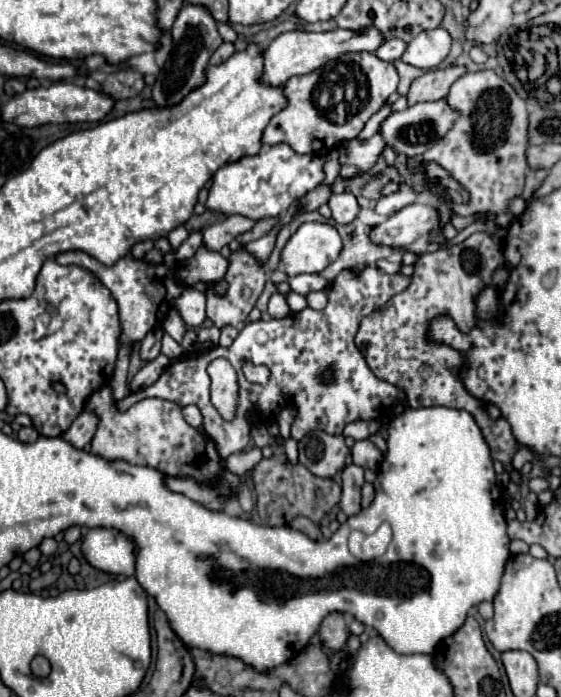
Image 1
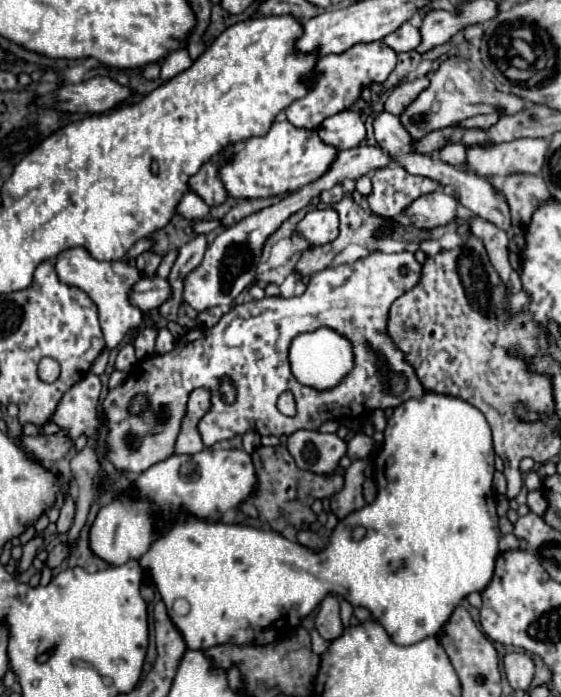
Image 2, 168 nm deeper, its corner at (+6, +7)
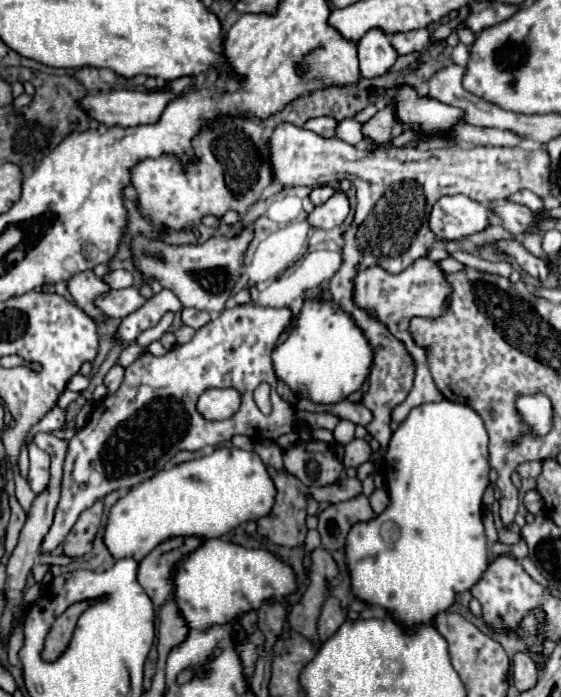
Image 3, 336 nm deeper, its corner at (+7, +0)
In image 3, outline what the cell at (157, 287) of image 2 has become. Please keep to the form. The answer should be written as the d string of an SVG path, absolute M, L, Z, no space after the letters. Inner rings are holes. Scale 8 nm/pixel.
M126 287L126 289L110 289L96 297L94 305L100 309L104 317L114 317L122 319L128 313L136 311L140 305L144 305L144 297L136 287Z

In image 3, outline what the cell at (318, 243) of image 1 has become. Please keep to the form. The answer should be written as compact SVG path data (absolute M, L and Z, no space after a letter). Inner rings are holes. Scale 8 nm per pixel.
M336 191L326 203L314 207L314 211L308 215L308 223L320 229L334 229L340 227L346 215L348 215L348 197L344 191Z

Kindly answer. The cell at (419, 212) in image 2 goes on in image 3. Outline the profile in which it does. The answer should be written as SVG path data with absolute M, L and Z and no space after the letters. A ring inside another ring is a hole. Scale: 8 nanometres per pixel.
M466 195L442 197L430 215L430 229L442 241L456 241L468 235L484 231L492 219L494 211L488 205L482 205Z

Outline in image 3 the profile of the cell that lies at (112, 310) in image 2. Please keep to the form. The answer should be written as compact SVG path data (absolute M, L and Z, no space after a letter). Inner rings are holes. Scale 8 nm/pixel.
M82 271L78 275L74 275L70 281L68 281L68 291L72 293L76 305L80 309L86 311L86 315L90 315L92 319L96 321L102 321L104 315L96 309L94 305L94 299L102 293L106 293L110 287L100 279L96 277L92 271Z

